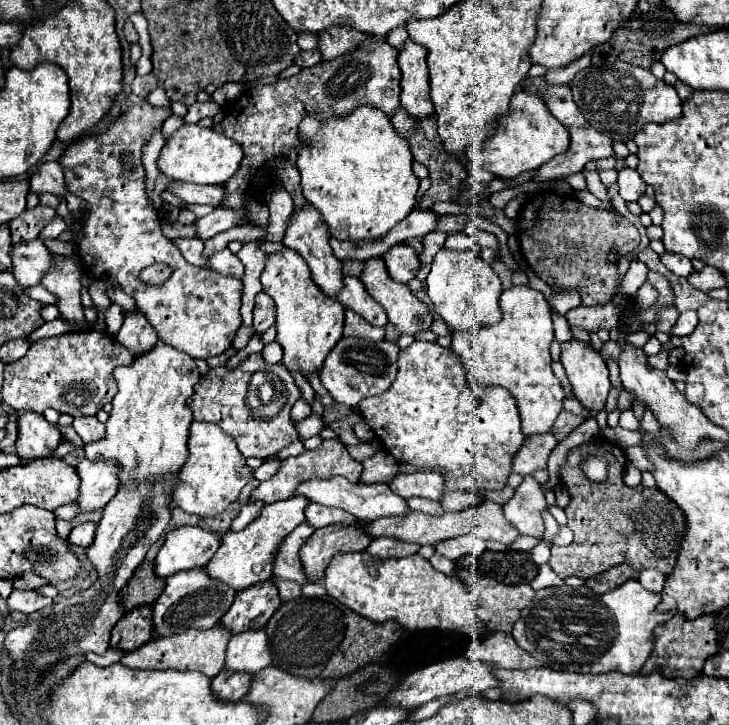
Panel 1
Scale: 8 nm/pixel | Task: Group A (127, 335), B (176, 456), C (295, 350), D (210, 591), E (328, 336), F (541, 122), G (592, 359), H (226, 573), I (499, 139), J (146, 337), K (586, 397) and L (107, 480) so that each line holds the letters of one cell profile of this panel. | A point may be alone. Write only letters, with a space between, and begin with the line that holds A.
A J
B
C E
D
F I
G K
H
L

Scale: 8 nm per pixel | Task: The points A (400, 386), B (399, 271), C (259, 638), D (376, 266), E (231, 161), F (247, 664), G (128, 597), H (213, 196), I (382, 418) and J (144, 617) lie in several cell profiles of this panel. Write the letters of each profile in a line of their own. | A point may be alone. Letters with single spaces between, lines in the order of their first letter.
A I
B
C F
D
E
G
H
J

